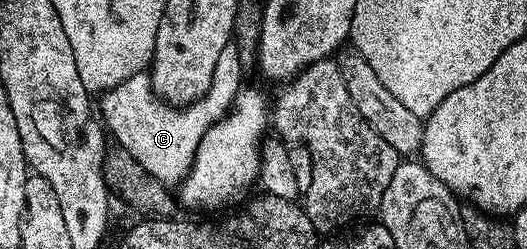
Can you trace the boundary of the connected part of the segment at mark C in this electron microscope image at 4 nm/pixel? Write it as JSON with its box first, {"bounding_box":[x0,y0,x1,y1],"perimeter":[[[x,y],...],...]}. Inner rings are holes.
{"bounding_box":[98,43,243,185],"perimeter":[[[229,43],[218,55],[214,76],[206,95],[200,96],[187,106],[175,106],[162,101],[153,91],[151,76],[147,72],[132,75],[112,89],[101,94],[98,111],[101,122],[109,136],[127,153],[147,175],[165,185],[178,185],[188,174],[197,153],[198,143],[206,131],[233,108],[243,83],[240,52],[234,43]]]}

